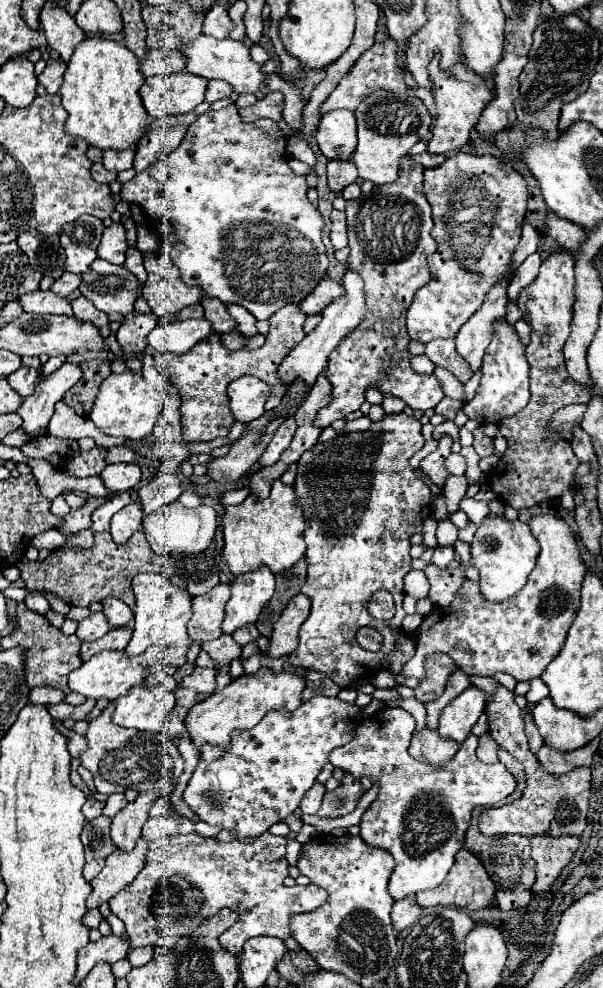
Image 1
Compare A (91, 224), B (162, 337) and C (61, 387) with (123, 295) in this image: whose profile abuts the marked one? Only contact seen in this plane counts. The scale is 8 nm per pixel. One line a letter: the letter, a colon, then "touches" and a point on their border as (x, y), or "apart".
A: touches (89, 267)
B: apart
C: apart

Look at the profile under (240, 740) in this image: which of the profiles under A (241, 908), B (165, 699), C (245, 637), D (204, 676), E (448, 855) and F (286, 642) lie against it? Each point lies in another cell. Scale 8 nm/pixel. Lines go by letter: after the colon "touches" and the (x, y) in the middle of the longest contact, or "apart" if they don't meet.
A: touches (253, 841)
B: apart
C: apart
D: apart
E: touches (346, 743)
F: apart

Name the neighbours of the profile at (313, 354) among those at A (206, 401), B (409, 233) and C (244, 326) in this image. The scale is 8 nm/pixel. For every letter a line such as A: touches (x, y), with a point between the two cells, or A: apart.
A: touches (283, 359)
B: touches (357, 323)
C: apart

